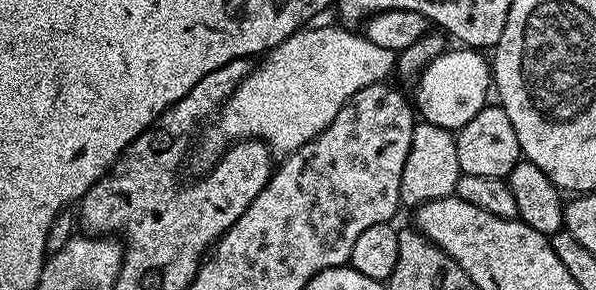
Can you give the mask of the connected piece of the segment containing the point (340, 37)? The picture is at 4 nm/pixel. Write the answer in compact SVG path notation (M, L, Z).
M309 25L296 31L294 35L289 35L287 41L283 41L278 47L272 47L258 62L262 63L258 67L256 64L250 70L249 76L233 90L228 101L216 112L217 123L210 122L204 128L205 136L202 137L201 144L199 139L195 147L195 155L197 151L199 162L205 163L204 165L216 163L230 145L242 139L260 139L278 156L290 155L292 151L297 151L315 137L319 137L319 133L323 133L323 129L327 129L327 125L335 121L339 109L343 109L343 105L347 105L347 101L355 97L359 89L367 89L367 85L388 80L388 75L394 74L398 52L383 49L380 45L375 45L375 41L371 41L364 33L357 32L356 35L353 32L356 30L346 29L341 25L317 26Z

